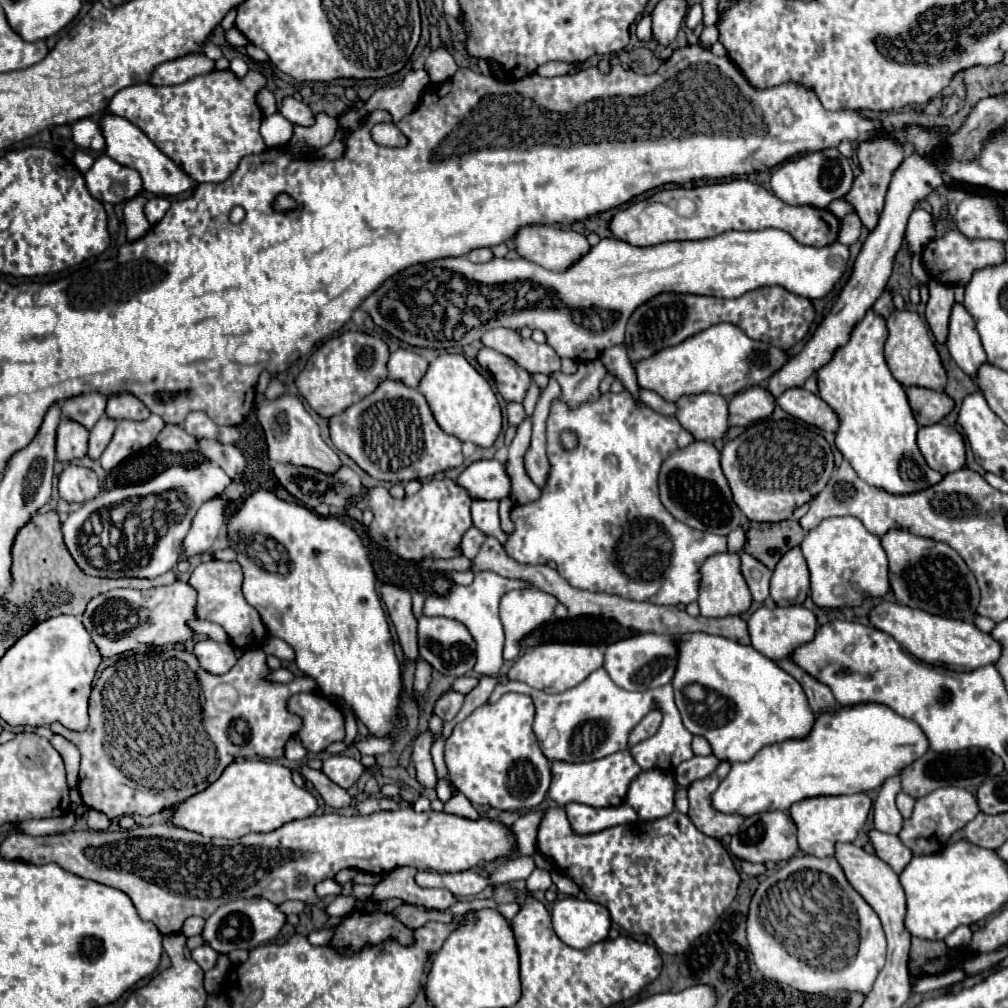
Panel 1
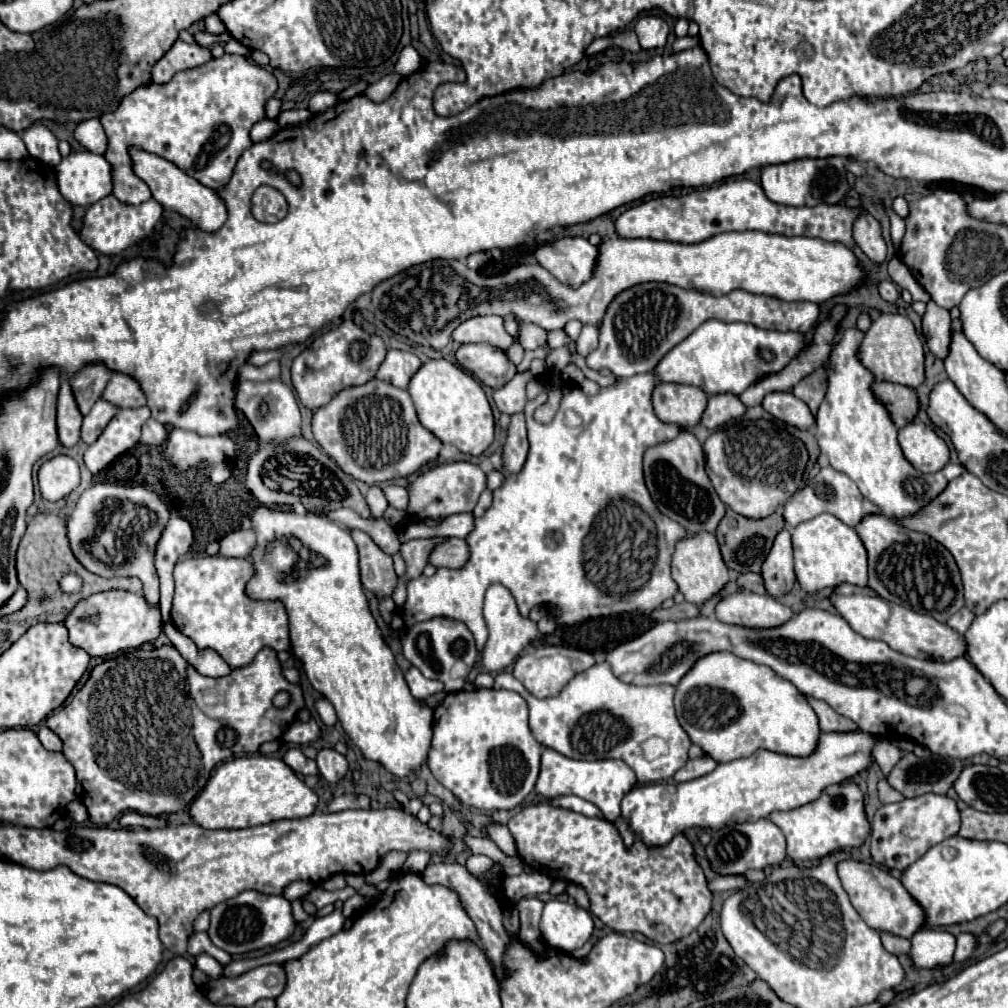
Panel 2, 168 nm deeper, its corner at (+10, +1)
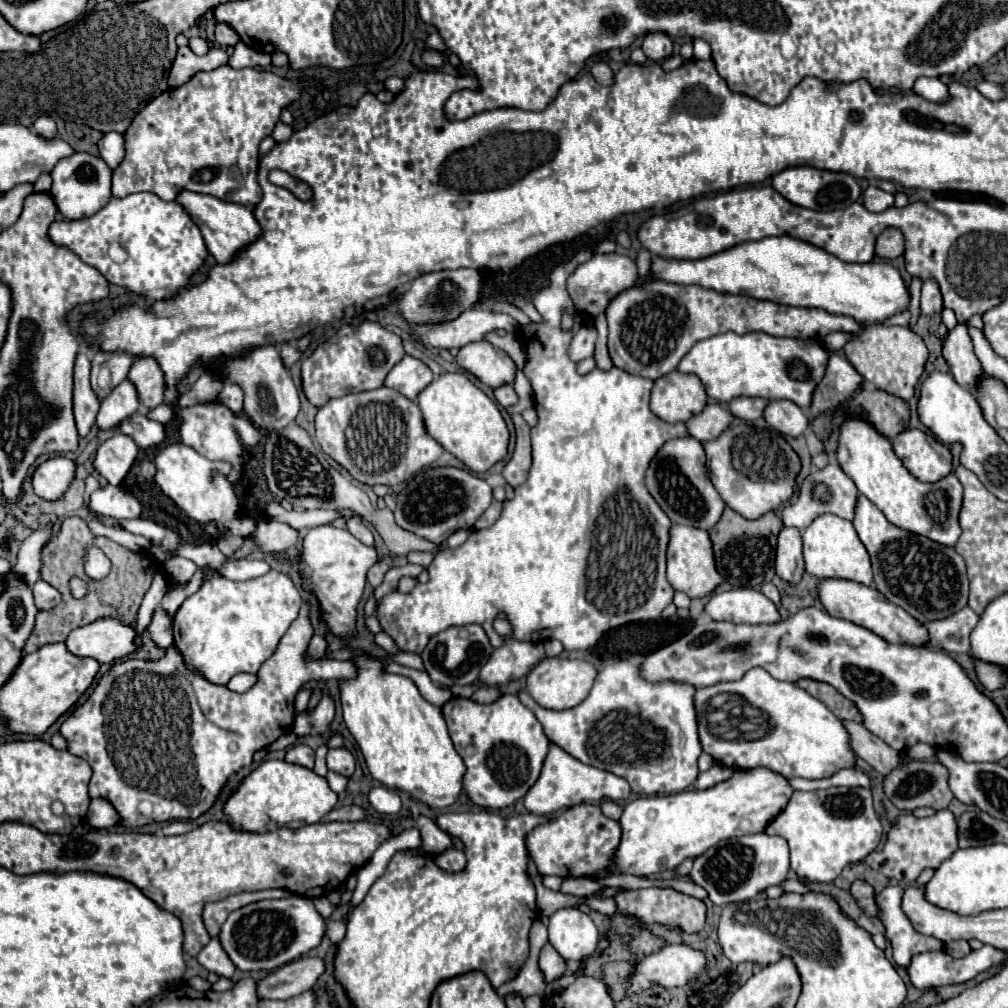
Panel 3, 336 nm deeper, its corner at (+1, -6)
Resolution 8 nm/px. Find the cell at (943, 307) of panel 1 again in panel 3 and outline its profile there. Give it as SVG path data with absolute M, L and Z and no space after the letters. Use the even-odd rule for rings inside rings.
M956 324L954 328L948 330L942 344L942 356L948 362L948 368L956 378L956 382L972 390L976 378L982 372L982 366L972 350L972 340L964 324Z

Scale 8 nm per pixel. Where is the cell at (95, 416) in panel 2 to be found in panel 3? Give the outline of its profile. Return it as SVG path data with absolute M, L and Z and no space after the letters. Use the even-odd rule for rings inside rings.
M124 380L102 400L102 406L100 406L100 412L96 418L96 426L102 432L116 430L120 426L120 422L134 416L140 410L142 410L142 404L138 400L136 388L128 380Z

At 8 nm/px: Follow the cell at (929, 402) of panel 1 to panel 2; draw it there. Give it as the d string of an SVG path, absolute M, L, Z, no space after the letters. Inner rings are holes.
M877 381L871 385L871 389L877 401L885 405L885 409L889 411L889 417L895 423L895 427L901 429L915 419L919 411L919 401L913 389L897 383L877 383Z

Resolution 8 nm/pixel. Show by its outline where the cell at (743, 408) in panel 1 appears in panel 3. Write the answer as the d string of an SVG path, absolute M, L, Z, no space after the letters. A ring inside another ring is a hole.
M710 402L700 414L692 416L692 420L686 422L686 428L690 432L690 436L698 438L700 442L710 442L714 438L718 438L734 420L732 412L718 404L718 402Z

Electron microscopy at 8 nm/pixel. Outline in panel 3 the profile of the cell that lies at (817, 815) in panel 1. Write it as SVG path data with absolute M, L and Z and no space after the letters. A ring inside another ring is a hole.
M828 788L794 792L788 808L772 820L768 834L784 836L790 844L790 868L802 880L830 884L848 864L864 860L882 838L882 824L868 788Z

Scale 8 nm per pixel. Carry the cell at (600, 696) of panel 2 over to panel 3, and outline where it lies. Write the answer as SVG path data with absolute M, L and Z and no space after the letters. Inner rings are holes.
M630 656L628 660L608 662L598 672L588 698L568 710L542 708L524 690L518 692L518 698L534 712L552 744L584 764L622 776L634 794L682 792L694 784L698 776L696 760L702 754L692 704L696 688L672 680L648 684L638 676L640 660L642 656ZM662 764L672 764L672 770L662 768Z

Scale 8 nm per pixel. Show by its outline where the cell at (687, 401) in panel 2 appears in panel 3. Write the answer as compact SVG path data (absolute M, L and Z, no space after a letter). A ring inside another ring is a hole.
M674 370L654 382L650 408L664 422L688 422L692 416L700 414L706 404L708 396L694 374Z

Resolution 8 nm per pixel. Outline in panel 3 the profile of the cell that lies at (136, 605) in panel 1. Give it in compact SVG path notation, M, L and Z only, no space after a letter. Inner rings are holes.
M104 616L72 630L66 646L76 656L90 656L100 664L112 664L138 648L136 636L136 624L124 624L120 618Z

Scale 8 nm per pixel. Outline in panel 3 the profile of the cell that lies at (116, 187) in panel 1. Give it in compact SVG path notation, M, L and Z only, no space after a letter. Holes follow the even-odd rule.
M76 152L54 166L50 194L58 202L60 214L64 214L70 220L78 220L78 218L96 214L100 208L108 204L108 200L112 198L110 180L112 180L112 170L106 166L102 158L86 154L86 152Z

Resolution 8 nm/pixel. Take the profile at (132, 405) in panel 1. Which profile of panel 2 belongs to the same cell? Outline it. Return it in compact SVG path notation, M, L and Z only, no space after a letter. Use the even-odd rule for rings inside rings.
M113 373L113 377L109 379L103 399L111 401L113 405L117 405L119 409L125 407L141 407L145 405L145 393L141 391L139 383L125 373Z

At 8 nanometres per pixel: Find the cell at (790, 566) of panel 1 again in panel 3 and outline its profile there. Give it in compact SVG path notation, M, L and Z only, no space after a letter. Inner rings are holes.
M782 528L778 536L776 560L774 560L776 574L788 582L798 584L804 574L804 560L802 560L802 536L796 528Z

